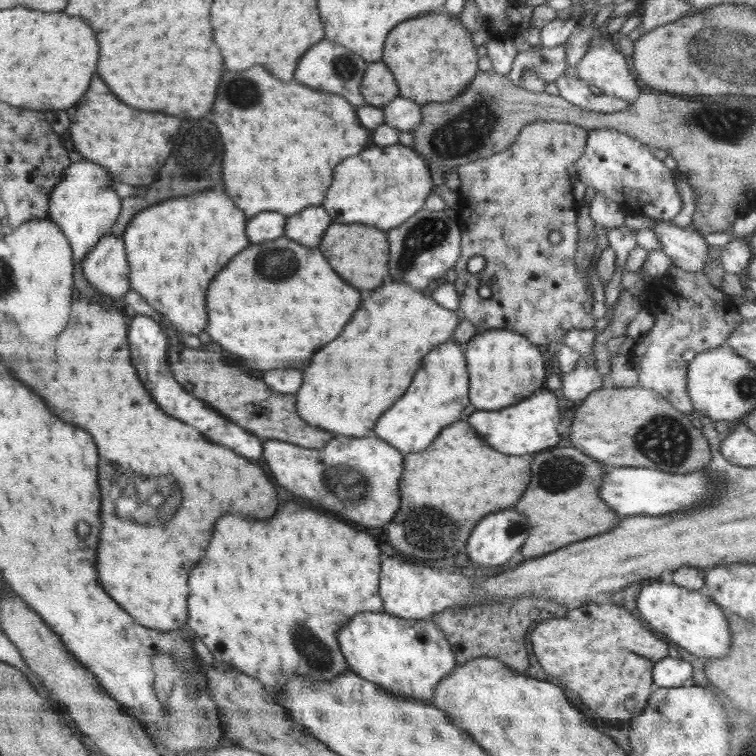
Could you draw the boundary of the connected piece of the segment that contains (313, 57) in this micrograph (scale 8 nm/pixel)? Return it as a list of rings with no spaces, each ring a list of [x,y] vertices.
[[[320,40],[314,48],[310,48],[298,62],[294,78],[300,80],[302,84],[308,84],[318,90],[328,90],[342,94],[348,102],[356,108],[365,104],[364,96],[361,94],[361,80],[363,79],[367,63],[358,54],[346,47],[330,42],[330,40]]]

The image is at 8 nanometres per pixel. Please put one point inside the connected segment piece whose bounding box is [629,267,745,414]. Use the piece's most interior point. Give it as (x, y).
(697, 316)

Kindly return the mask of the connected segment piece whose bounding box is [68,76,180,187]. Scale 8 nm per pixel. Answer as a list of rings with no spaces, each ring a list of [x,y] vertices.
[[[98,76],[92,78],[88,92],[76,104],[76,114],[68,116],[72,142],[82,158],[108,169],[114,182],[136,187],[148,186],[156,180],[158,170],[174,148],[170,142],[180,128],[180,120],[176,116],[132,110],[128,104],[120,102]]]

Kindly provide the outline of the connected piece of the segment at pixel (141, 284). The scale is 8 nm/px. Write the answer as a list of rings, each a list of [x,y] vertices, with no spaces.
[[[216,190],[172,198],[142,210],[132,217],[122,234],[129,264],[130,289],[138,292],[152,308],[170,320],[176,330],[198,336],[199,332],[206,330],[206,288],[228,260],[248,246],[245,228],[244,212],[234,206],[228,194]]]

